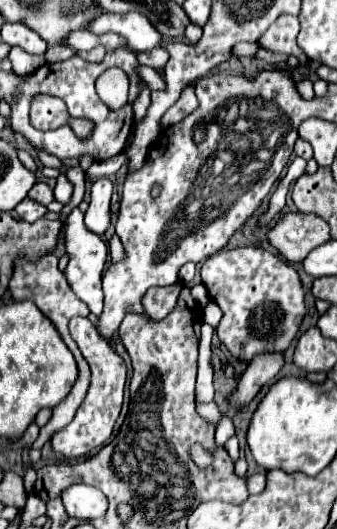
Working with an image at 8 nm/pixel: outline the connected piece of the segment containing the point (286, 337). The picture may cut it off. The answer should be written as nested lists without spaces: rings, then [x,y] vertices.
[[[238,247],[208,257],[200,275],[210,299],[224,311],[218,339],[234,357],[250,361],[264,351],[288,349],[306,315],[304,287],[292,265],[262,247]]]

